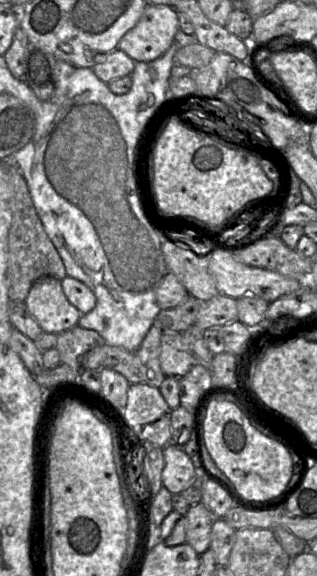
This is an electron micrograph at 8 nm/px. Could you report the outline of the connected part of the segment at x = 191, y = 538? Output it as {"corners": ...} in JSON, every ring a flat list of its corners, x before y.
{"corners":[[202,502,191,505,186,514,186,543,199,555,210,548,213,521,212,513]]}

